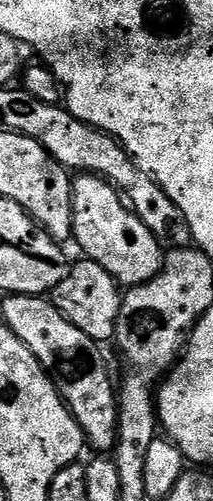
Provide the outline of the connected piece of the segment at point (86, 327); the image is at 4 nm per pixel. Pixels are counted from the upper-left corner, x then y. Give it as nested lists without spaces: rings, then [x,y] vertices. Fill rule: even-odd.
[[[89,260],[75,261],[70,271],[60,280],[60,284],[52,291],[54,307],[61,312],[68,321],[76,324],[80,332],[92,336],[92,340],[99,344],[113,339],[118,333],[118,317],[122,307],[123,291],[108,271],[100,268],[100,264]]]

